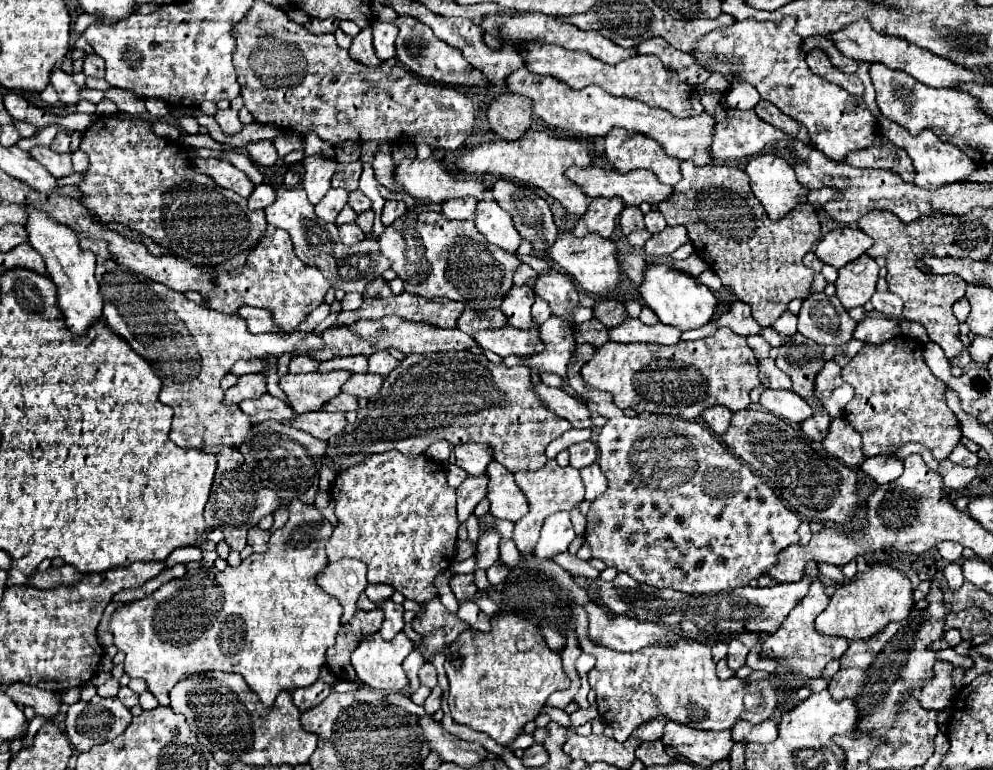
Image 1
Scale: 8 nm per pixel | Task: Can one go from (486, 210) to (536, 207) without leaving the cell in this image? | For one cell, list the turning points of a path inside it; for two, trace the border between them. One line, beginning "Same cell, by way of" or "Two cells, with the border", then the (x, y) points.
Two cells, with the border (491, 199), (495, 200), (509, 213), (515, 229), (517, 229), (522, 240)

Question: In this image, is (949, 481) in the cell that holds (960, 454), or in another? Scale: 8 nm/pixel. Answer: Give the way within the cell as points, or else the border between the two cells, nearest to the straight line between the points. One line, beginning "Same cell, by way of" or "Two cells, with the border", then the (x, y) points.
Two cells, with the border (949, 458), (953, 463), (955, 463), (955, 465), (960, 465), (964, 468), (976, 468)

